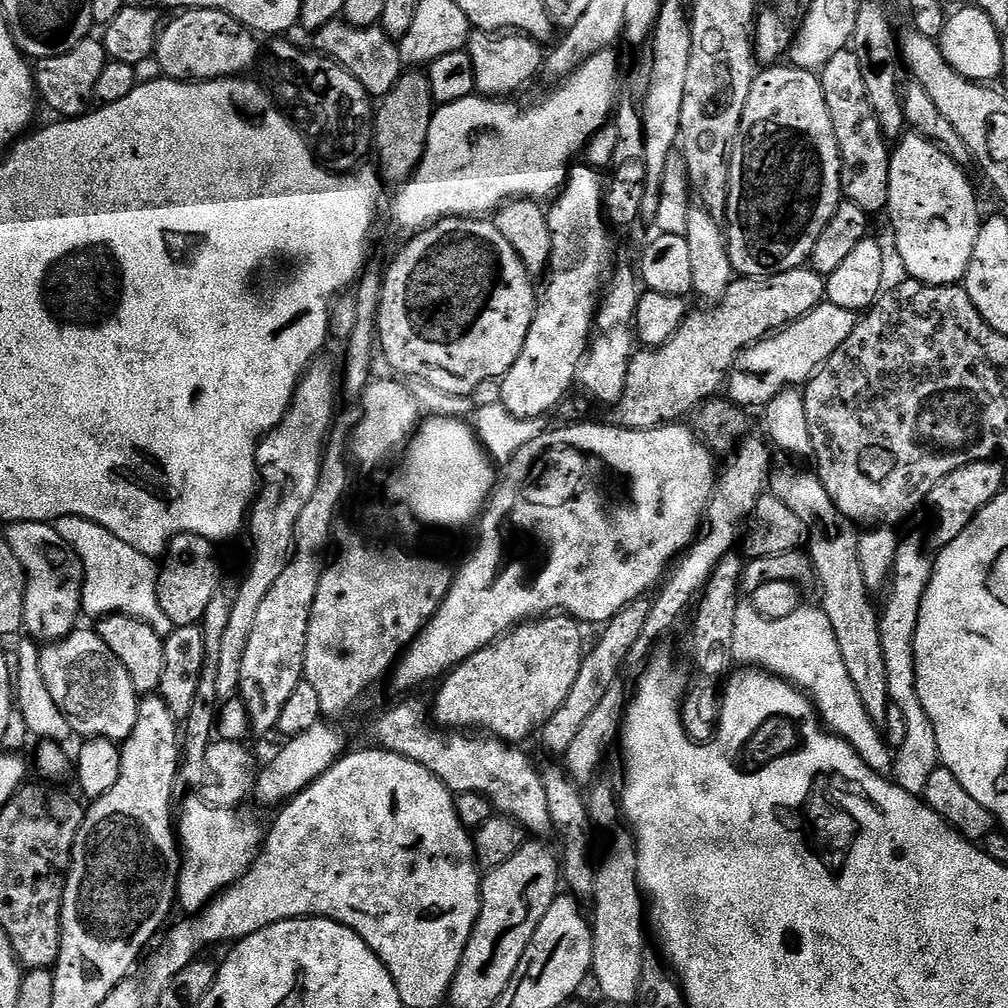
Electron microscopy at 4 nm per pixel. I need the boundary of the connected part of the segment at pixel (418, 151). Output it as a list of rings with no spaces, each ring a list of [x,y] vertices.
[[[420,70],[405,71],[398,78],[394,90],[390,90],[390,94],[386,94],[379,101],[374,112],[374,137],[376,136],[376,156],[380,159],[378,175],[385,185],[403,186],[411,180],[413,174],[418,170],[418,166],[426,154],[433,111],[434,101],[430,90],[430,82],[427,75]]]

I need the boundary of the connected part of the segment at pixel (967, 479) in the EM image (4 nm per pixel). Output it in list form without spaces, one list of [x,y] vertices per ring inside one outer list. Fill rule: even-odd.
[[[995,459],[979,460],[946,474],[946,478],[942,478],[942,482],[938,482],[938,486],[934,486],[934,490],[926,501],[927,507],[929,509],[932,507],[933,549],[942,549],[954,538],[958,538],[958,534],[962,534],[962,530],[966,530],[969,522],[995,496],[999,496],[1001,492],[1005,491],[1004,468],[1000,464],[1003,463],[997,462]]]

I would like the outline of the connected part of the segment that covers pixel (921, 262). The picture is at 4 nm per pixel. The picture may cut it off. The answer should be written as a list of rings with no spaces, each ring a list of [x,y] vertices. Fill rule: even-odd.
[[[904,134],[890,152],[890,186],[888,187],[888,208],[892,212],[892,228],[896,231],[896,252],[904,263],[907,275],[911,279],[919,280],[922,284],[955,284],[959,285],[964,279],[966,270],[970,266],[970,258],[974,254],[974,242],[978,242],[982,215],[980,208],[976,205],[976,192],[968,181],[968,176],[963,172],[957,161],[951,160],[936,144],[932,144],[926,138],[915,134]]]

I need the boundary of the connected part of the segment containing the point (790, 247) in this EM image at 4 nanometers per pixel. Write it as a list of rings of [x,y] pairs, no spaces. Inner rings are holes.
[[[768,66],[757,71],[750,86],[750,98],[746,98],[740,141],[736,143],[730,166],[726,235],[728,257],[737,277],[777,276],[786,270],[805,267],[818,234],[826,230],[842,202],[838,138],[834,138],[834,122],[830,122],[820,77],[806,68],[780,67]]]

